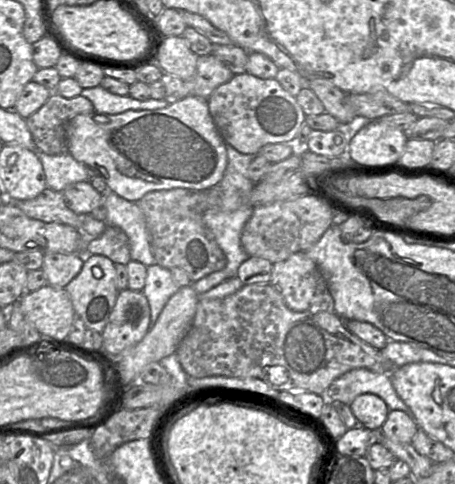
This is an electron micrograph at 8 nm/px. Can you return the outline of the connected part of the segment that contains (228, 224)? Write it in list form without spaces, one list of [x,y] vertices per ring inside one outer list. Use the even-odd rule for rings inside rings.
[[[239,208],[231,212],[208,210],[202,214],[203,225],[214,236],[226,256],[227,263],[222,270],[212,272],[191,284],[197,294],[207,292],[222,282],[237,277],[239,267],[249,258],[240,238],[253,210],[254,208]]]

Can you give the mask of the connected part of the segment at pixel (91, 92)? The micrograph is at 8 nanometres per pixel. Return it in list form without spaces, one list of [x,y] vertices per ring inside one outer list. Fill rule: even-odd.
[[[100,85],[92,88],[83,88],[81,96],[90,100],[94,110],[99,114],[119,114],[127,110],[155,110],[168,105],[165,99],[149,98],[145,101],[136,100],[129,95],[120,96],[102,88]]]

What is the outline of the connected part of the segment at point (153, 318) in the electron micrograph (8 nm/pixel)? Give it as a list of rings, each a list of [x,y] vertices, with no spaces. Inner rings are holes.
[[[157,264],[147,267],[147,277],[143,294],[150,307],[150,329],[156,323],[169,299],[181,287],[173,279],[171,270]]]

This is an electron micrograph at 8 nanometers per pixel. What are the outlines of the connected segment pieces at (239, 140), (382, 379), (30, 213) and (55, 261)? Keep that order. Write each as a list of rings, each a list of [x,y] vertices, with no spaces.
[[[247,72],[236,74],[228,82],[218,86],[208,98],[210,114],[226,144],[233,146],[242,154],[257,155],[260,149],[271,143],[293,143],[306,114],[296,98],[286,91],[275,79],[262,79]]]
[[[366,368],[350,370],[335,379],[325,391],[327,401],[340,401],[348,406],[361,394],[372,393],[382,398],[390,410],[405,412],[415,421],[412,410],[396,393],[391,375]]]
[[[49,188],[34,199],[13,202],[27,217],[45,223],[60,223],[81,230],[81,218],[86,217],[75,214],[67,207],[62,192]]]
[[[44,253],[43,271],[48,285],[64,289],[81,271],[86,254]]]

